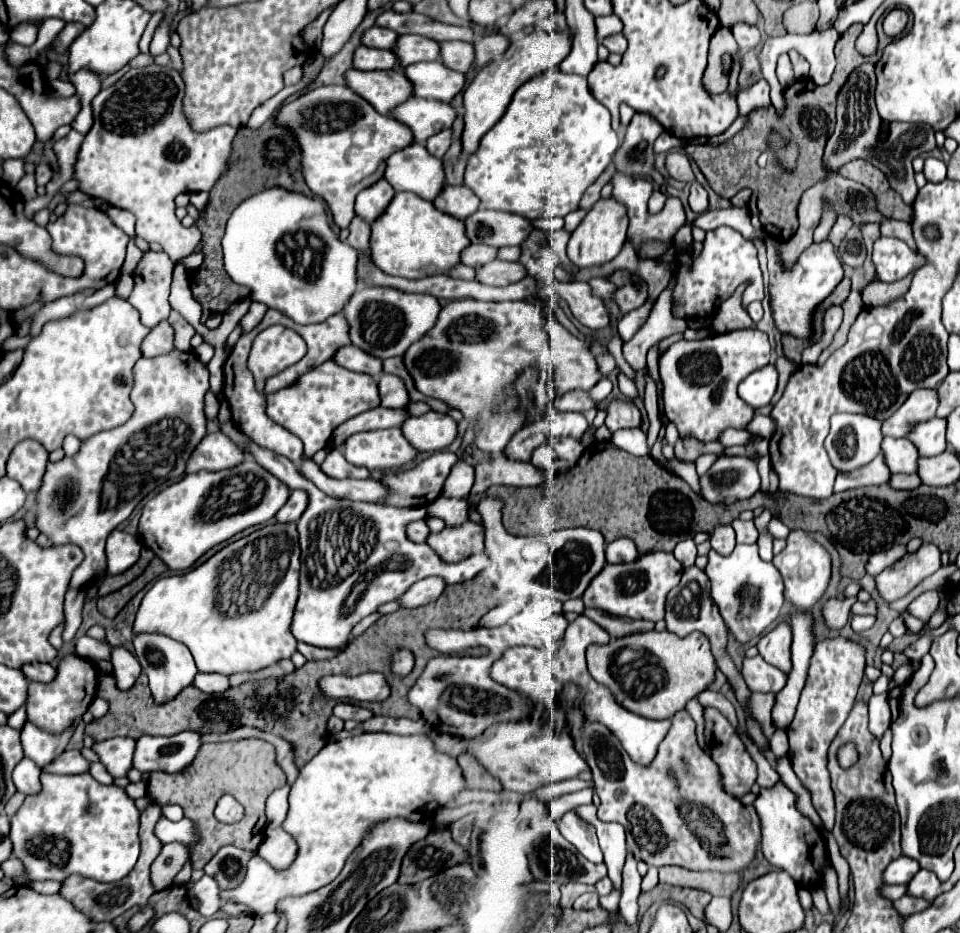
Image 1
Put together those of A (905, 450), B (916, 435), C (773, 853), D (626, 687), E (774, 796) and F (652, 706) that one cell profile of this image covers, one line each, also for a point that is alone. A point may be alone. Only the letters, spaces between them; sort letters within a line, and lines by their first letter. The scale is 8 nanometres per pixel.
A
B
C E
D F

